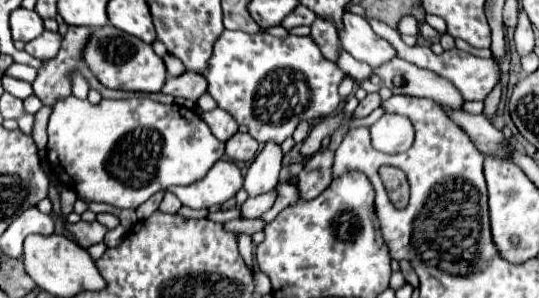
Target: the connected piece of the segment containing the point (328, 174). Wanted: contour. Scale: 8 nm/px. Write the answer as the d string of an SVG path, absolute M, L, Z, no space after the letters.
M330 148L320 150L308 158L302 172L298 174L300 182L298 190L302 198L312 200L318 194L322 194L322 190L328 188L328 184L332 182L332 162L334 162L334 152Z

